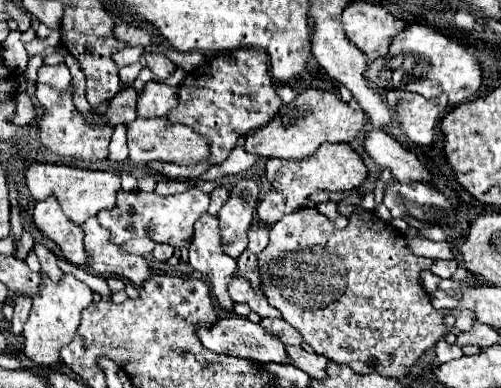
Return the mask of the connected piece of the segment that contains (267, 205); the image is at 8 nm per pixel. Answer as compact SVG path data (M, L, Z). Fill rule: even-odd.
M324 144L320 150L308 158L302 160L282 160L282 158L270 158L266 162L266 178L272 184L274 192L266 194L258 204L258 220L266 226L272 226L282 216L298 210L304 206L306 198L316 190L330 190L330 192L348 192L358 188L362 182L366 182L368 166L364 164L362 156L350 146L350 144Z

